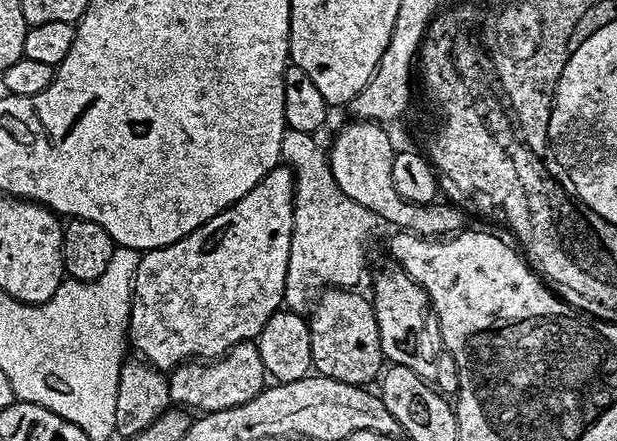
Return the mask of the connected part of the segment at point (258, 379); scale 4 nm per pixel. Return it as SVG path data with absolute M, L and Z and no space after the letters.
M257 342L237 343L231 351L209 361L187 361L179 363L169 372L170 402L175 408L189 409L194 413L232 409L252 401L267 386L268 376L264 361L260 361Z

